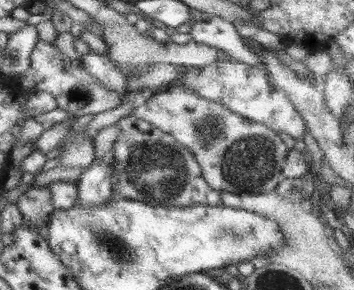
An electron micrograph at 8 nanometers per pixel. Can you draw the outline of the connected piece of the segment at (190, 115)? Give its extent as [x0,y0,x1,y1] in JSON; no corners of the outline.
[130,87,288,193]

